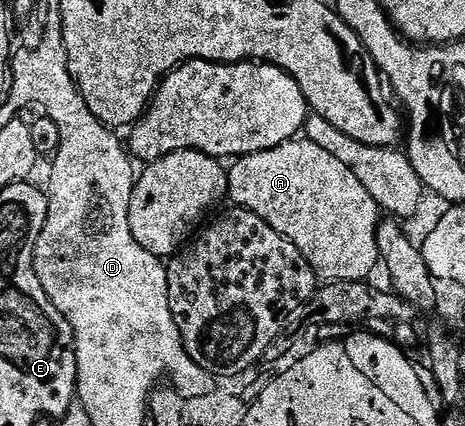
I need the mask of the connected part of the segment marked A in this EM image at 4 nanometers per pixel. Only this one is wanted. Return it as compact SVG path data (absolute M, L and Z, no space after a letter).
M298 137L296 139L289 139L283 145L279 145L275 149L267 149L260 151L254 155L243 155L236 160L237 163L232 168L228 168L227 174L229 176L229 189L227 192L228 198L233 198L238 208L255 213L263 221L267 221L267 225L271 225L271 229L275 229L283 238L288 239L289 242L299 249L299 253L304 257L306 264L310 268L312 266L319 274L322 275L322 280L336 281L338 283L359 283L365 281L371 269L379 262L379 254L377 249L377 227L379 224L379 204L371 197L371 193L363 187L363 181L359 181L359 177L355 177L355 173L337 159L331 153L327 153L326 149L320 148L319 145L313 144L306 137Z

